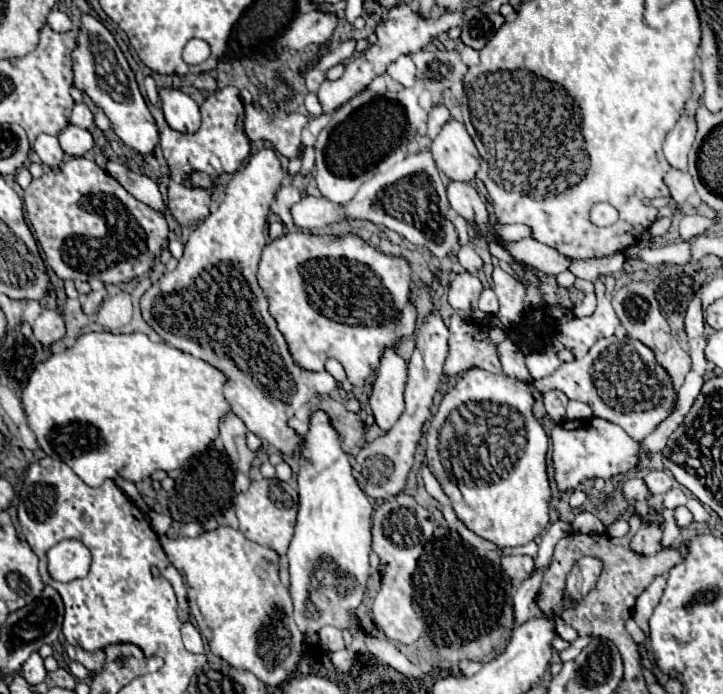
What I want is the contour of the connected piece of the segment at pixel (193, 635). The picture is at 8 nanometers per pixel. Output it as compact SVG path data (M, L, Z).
M185 622L181 626L181 634L183 634L183 644L189 652L193 654L201 654L203 652L203 640L201 640L201 634L199 630L191 624L191 622Z

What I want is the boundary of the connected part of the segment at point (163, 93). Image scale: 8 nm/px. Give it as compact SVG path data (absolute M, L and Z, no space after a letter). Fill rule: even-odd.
M163 88L159 90L159 100L161 100L161 110L165 114L165 120L173 130L195 132L199 128L201 122L199 106L185 92L177 88Z

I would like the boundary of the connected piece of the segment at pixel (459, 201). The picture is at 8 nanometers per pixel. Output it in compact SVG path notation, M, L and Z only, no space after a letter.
M449 182L447 196L449 196L451 208L457 214L461 214L467 222L471 222L471 224L475 224L477 228L483 230L483 226L489 222L487 210L485 210L485 204L479 198L477 190L471 184L467 184L467 182Z

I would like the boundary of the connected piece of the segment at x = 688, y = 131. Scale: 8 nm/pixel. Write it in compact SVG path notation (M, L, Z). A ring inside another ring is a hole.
M683 112L677 126L667 134L663 142L665 158L673 168L687 168L687 154L695 142L695 134L697 134L695 116Z

